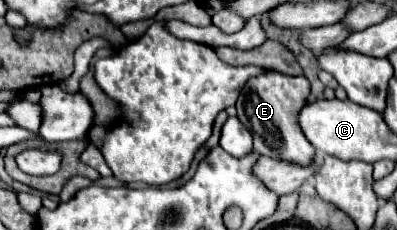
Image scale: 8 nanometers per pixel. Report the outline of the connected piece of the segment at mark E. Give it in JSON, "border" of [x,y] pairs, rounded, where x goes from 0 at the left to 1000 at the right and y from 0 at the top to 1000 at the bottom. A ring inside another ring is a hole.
{"border":[[[670,304],[665,322],[640,330],[615,365],[605,426],[594,443],[594,478],[605,530],[640,591],[640,652],[655,678],[680,678],[695,696],[720,696],[761,722],[796,704],[796,652],[781,617],[771,617],[746,530],[746,496],[766,461],[776,400],[781,365],[766,330],[720,330],[700,304]]]}

